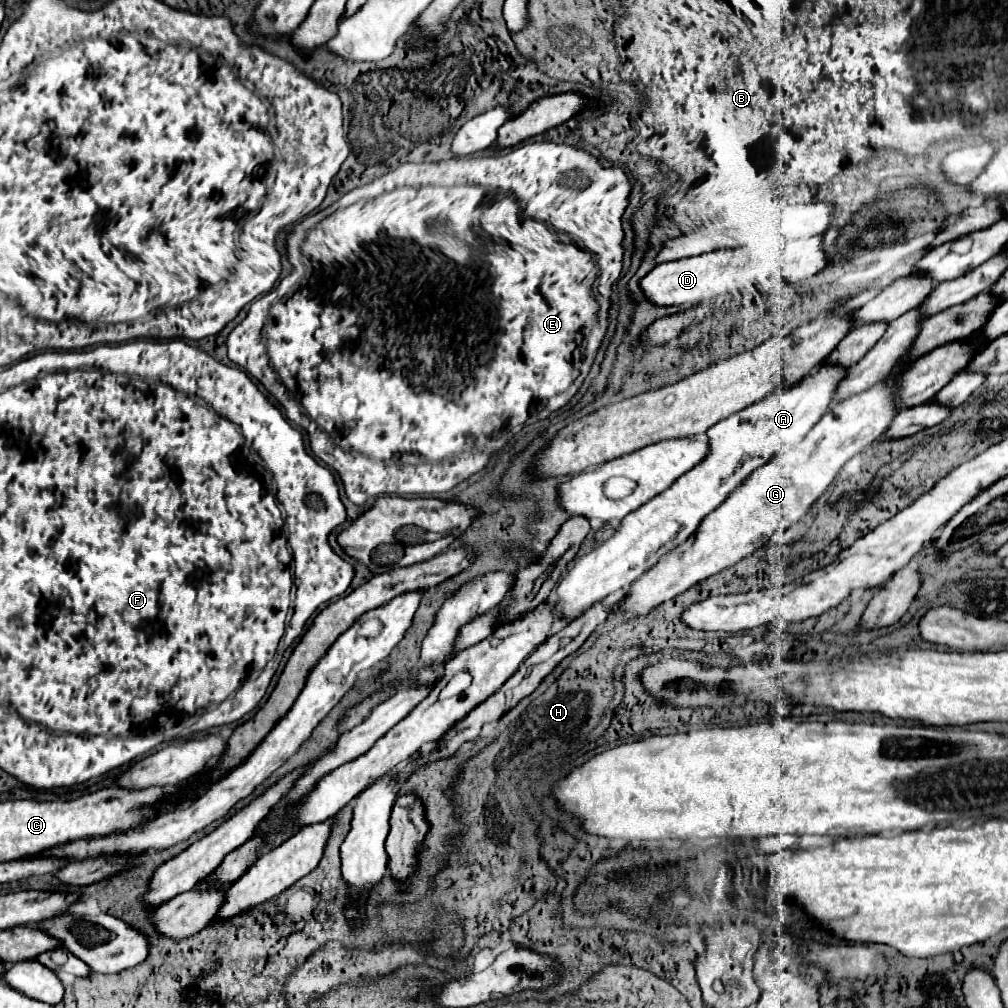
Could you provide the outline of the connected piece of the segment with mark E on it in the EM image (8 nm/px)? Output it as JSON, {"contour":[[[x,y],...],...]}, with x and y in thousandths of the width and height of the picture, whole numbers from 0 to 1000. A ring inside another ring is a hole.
{"contour":[[[521,141],[521,143],[513,145],[511,149],[507,149],[505,153],[497,153],[497,155],[461,155],[461,157],[451,155],[451,157],[434,159],[434,161],[396,163],[392,169],[380,173],[378,177],[372,177],[370,181],[366,181],[362,185],[356,185],[356,187],[340,192],[326,206],[316,208],[316,210],[301,216],[297,222],[293,222],[284,229],[284,251],[291,268],[287,275],[280,276],[267,292],[250,300],[245,315],[225,335],[225,353],[239,367],[247,369],[251,375],[255,375],[263,383],[263,387],[281,403],[281,407],[289,419],[299,421],[305,427],[305,431],[309,433],[307,437],[309,437],[311,450],[314,454],[318,454],[324,462],[328,462],[338,472],[340,482],[342,482],[342,490],[350,500],[360,502],[370,494],[386,492],[386,490],[404,492],[404,490],[445,488],[453,480],[457,480],[463,474],[467,474],[469,470],[477,468],[483,462],[488,450],[493,450],[511,431],[515,431],[515,427],[521,423],[525,413],[531,407],[535,407],[537,401],[542,400],[543,411],[547,411],[561,403],[576,385],[576,381],[578,381],[580,373],[584,371],[586,362],[590,359],[590,353],[597,343],[602,325],[604,325],[603,310],[606,306],[606,286],[612,280],[612,276],[616,272],[616,264],[618,264],[618,220],[616,220],[616,216],[618,216],[618,210],[624,202],[624,194],[626,194],[626,179],[622,177],[618,167],[614,167],[614,165],[600,167],[584,151],[580,151],[572,145],[553,143],[553,141]],[[559,230],[576,238],[584,250],[592,252],[594,276],[592,276],[592,266],[590,266],[588,254],[582,248],[578,248],[566,234],[563,234]],[[301,254],[305,254],[309,260],[316,262],[318,268],[314,274],[318,274],[318,276],[300,278],[304,272],[303,266],[301,266]],[[297,401],[301,403],[305,413],[320,427],[313,425],[313,421],[307,415],[301,415]]]}

